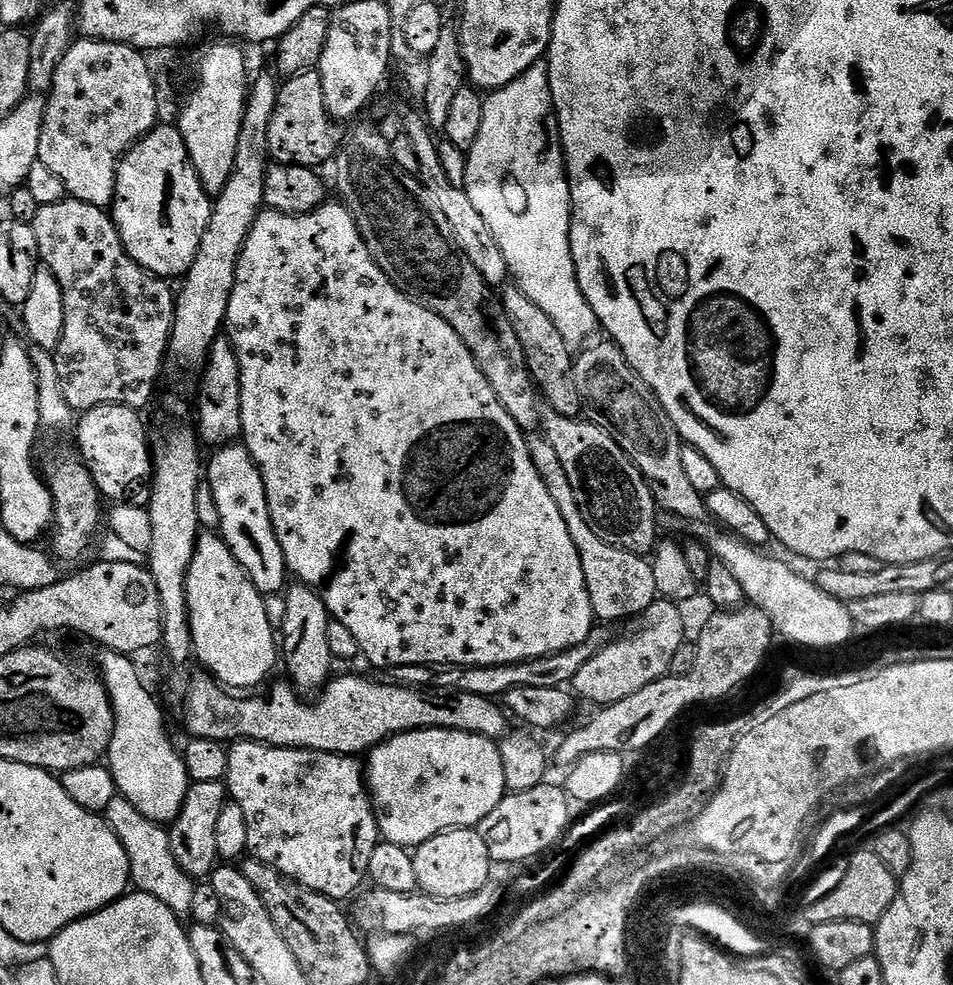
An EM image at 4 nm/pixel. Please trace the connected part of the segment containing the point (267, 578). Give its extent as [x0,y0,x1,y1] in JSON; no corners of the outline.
[206,442,290,594]

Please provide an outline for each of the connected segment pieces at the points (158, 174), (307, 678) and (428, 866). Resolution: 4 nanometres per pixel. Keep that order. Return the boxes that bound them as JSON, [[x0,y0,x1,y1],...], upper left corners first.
[[110,124,214,278],[282,583,335,694],[412,828,494,900]]

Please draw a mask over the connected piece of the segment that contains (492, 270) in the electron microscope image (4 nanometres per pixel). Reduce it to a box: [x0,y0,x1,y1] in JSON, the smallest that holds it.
[418,147,509,286]

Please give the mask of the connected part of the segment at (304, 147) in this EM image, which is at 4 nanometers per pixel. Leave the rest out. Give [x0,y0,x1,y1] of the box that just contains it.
[268,72,342,168]

